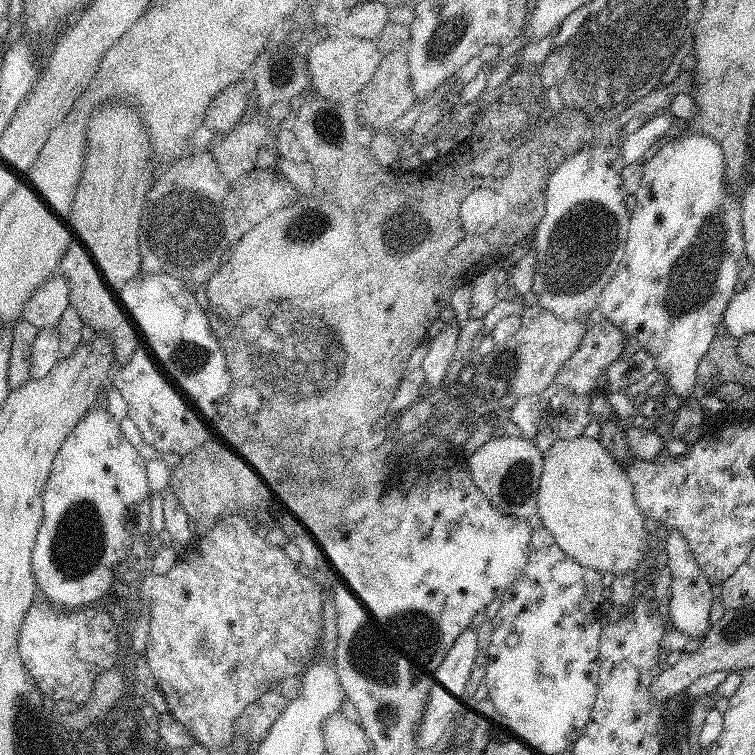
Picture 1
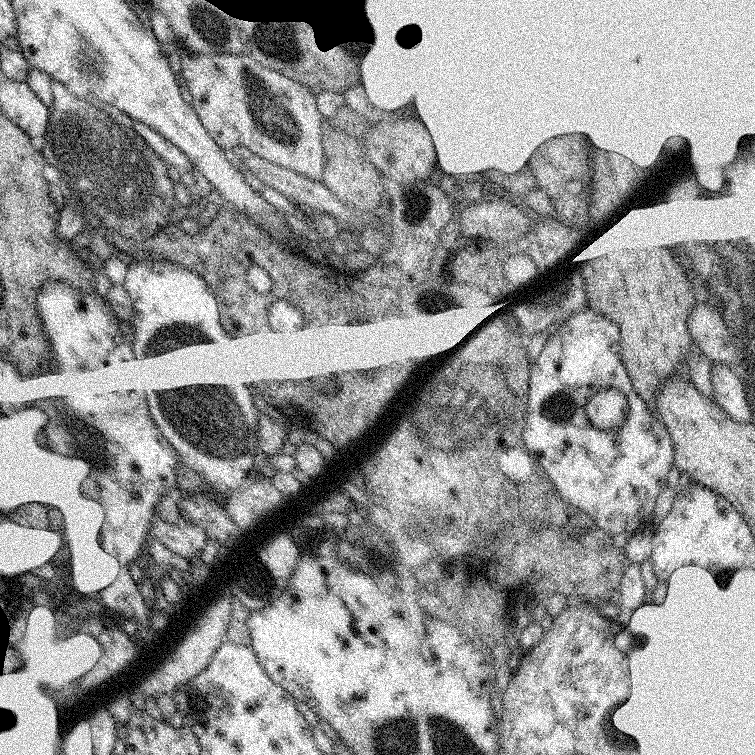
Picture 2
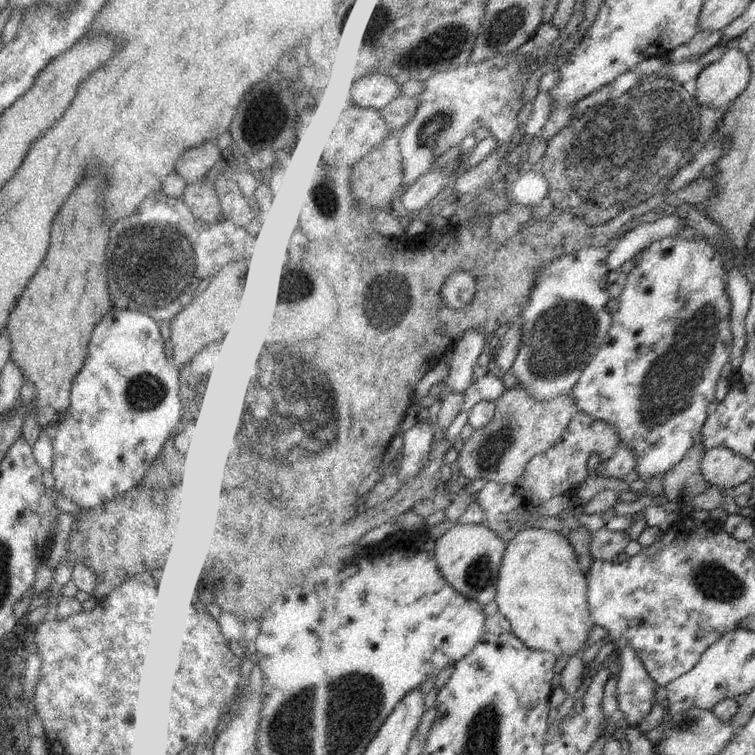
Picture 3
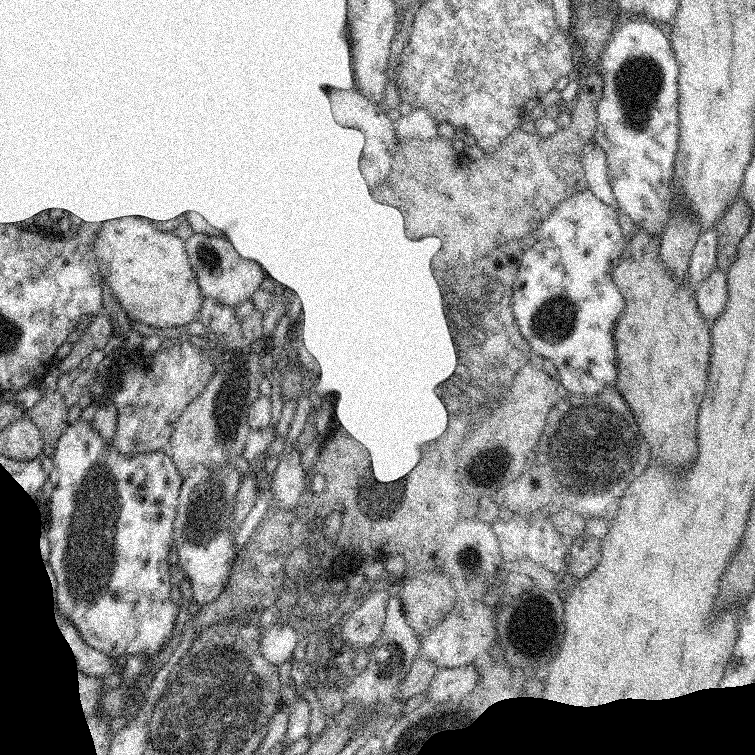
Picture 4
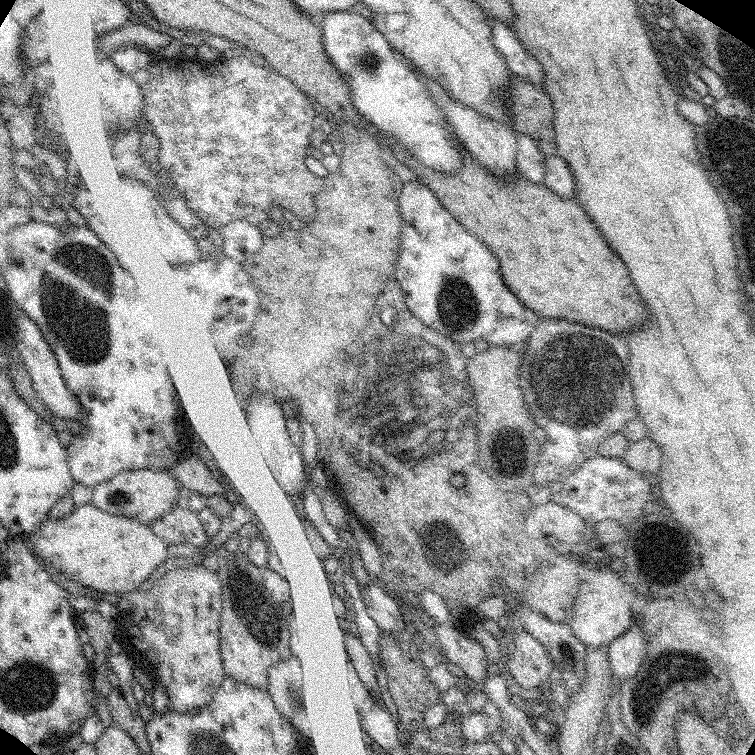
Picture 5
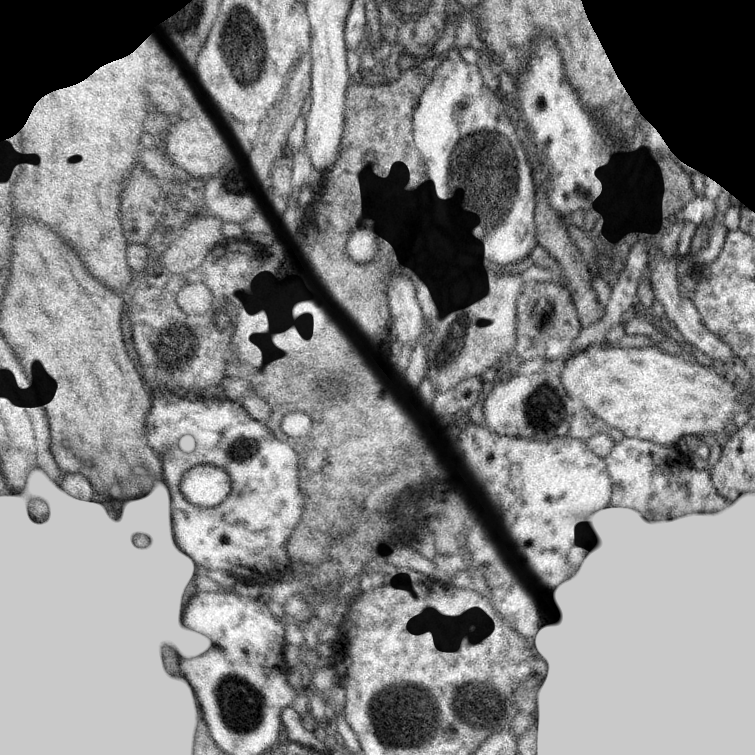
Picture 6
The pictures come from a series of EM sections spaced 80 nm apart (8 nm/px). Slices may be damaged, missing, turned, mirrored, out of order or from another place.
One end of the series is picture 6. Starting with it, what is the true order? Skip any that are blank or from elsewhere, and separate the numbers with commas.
6, 2, 1, 3, 4, 5

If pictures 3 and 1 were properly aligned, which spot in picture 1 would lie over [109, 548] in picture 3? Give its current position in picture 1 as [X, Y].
[197, 496]

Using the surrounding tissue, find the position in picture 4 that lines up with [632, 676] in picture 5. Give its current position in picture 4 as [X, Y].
[429, 706]

